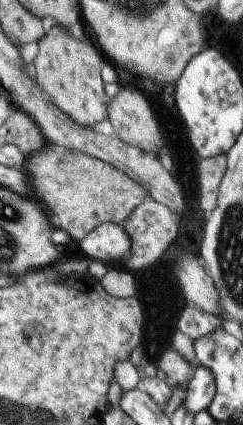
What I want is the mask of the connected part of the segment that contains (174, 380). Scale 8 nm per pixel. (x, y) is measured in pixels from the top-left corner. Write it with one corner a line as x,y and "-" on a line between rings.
170,346
156,363
165,373
168,383
167,388
179,387
183,393
187,391
187,385
193,377
194,371
191,361
187,361
183,355
175,351
175,347

